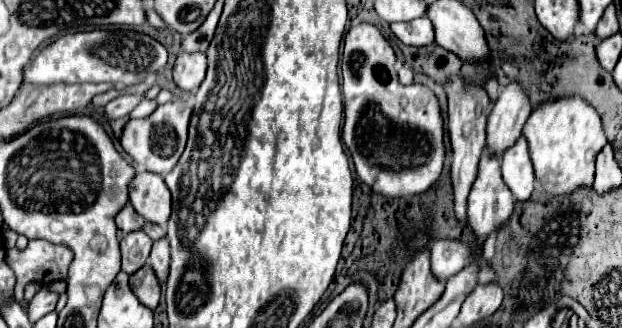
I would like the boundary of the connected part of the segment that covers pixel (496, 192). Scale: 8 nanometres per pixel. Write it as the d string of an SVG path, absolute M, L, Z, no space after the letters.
M484 157L480 159L480 173L472 185L472 193L468 197L468 219L470 219L470 229L476 237L476 249L484 249L484 243L488 241L488 237L496 231L500 231L510 215L514 211L514 197L508 191L508 187L504 185L502 177L500 177L500 161L492 161L492 157Z

